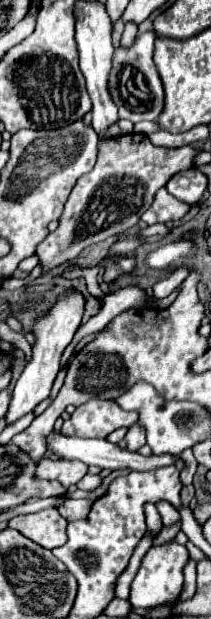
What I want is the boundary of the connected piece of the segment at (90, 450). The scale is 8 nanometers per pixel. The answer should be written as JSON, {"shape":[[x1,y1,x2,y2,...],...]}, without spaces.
{"shape":[[51,431,49,435,45,435,45,445,47,449,61,461,71,461,71,459,77,459,77,461,83,461,85,465,97,465,101,469,109,469,109,471,115,471,115,469,127,469,127,471,151,471,151,469,159,469,159,467,167,467,167,465,175,465,177,457,173,455,149,455,149,457,143,457,139,453,131,453,131,451,125,451,125,449,119,449,115,447,113,443,109,443,107,439,83,439,83,437,71,437,71,435,63,435,61,431]]}

